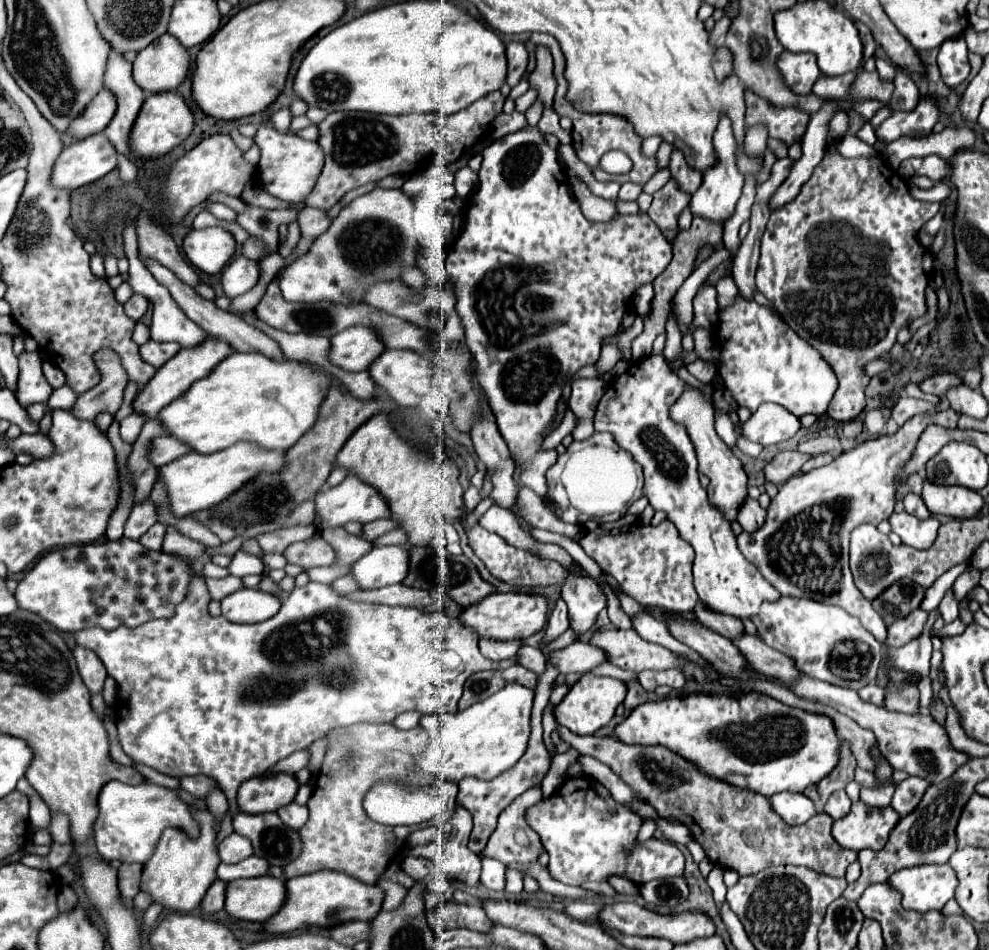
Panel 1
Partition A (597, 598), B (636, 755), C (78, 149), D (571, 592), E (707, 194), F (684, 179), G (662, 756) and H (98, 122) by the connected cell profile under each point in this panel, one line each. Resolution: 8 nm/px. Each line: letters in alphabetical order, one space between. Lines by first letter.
A D
B G
C
E
F
H

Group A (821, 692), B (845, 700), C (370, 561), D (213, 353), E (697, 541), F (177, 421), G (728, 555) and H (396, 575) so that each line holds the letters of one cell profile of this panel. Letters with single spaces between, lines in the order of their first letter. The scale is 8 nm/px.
A B
C H
D
E G
F

